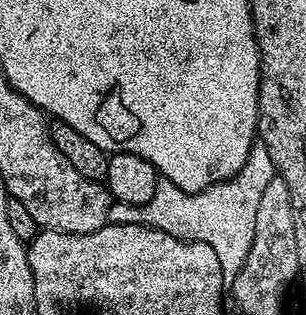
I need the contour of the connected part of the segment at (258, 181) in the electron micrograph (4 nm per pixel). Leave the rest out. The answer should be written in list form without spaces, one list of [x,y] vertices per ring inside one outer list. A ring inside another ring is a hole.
[[[256,141],[248,153],[248,161],[244,161],[242,168],[232,178],[196,193],[188,193],[172,185],[172,181],[159,178],[156,193],[152,193],[152,201],[144,205],[111,202],[106,222],[120,225],[143,223],[146,227],[155,227],[177,239],[209,245],[216,253],[216,261],[220,261],[223,280],[233,281],[252,249],[260,197],[263,196],[268,181],[274,176],[274,166],[268,149],[264,149],[261,141]]]

